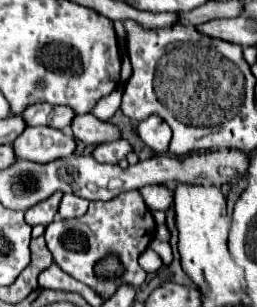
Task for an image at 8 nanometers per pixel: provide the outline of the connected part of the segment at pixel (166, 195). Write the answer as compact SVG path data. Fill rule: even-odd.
M148 185L142 187L140 193L144 195L144 201L150 209L160 209L160 211L168 211L174 203L172 199L172 189L166 185Z

